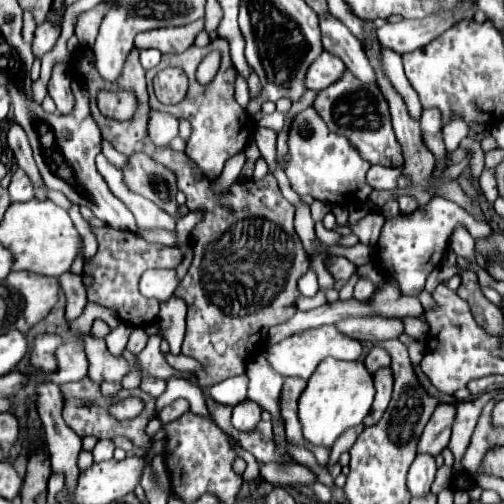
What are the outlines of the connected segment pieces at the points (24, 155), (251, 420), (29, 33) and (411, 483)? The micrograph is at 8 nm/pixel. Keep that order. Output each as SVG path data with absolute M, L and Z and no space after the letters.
M12 123L10 131L8 131L8 145L10 149L14 151L14 157L18 159L18 165L22 171L26 171L26 175L30 177L32 185L34 185L34 197L44 201L46 199L46 185L40 177L40 171L34 163L34 157L32 157L32 149L30 149L30 143L26 139L26 133L20 125Z
M244 399L238 405L234 405L234 413L232 413L232 425L240 431L250 431L258 425L260 421L260 405L256 401Z
M24 11L24 27L22 27L22 35L24 35L24 41L26 41L28 45L32 45L34 29L36 29L36 23L34 23L34 19L30 17L30 11Z
M418 453L408 471L408 489L414 497L420 497L430 491L430 485L436 475L436 459L428 453Z

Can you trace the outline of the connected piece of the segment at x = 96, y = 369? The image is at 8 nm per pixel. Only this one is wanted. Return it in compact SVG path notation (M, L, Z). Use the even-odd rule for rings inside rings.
M90 333L82 335L80 339L82 339L84 347L86 347L86 355L88 355L88 361L90 361L88 375L96 383L102 383L102 381L120 381L124 377L124 373L130 369L128 361L116 359L116 357L110 355L110 351L106 349L104 339L96 339Z

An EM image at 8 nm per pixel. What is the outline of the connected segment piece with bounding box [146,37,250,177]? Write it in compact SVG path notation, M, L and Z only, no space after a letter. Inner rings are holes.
M220 37L214 39L212 45L208 45L208 47L204 47L204 49L190 47L190 49L188 49L186 53L182 53L182 55L162 55L160 65L156 65L154 69L146 71L148 93L150 93L150 107L152 107L152 109L158 109L158 111L168 111L168 113L172 113L172 115L178 117L178 119L190 121L190 125L192 125L192 137L190 137L190 141L188 141L188 145L186 145L186 155L188 155L206 175L210 175L210 177L220 175L224 163L226 163L232 155L240 153L240 151L246 147L248 139L250 139L250 131L248 131L250 119L248 119L248 113L234 101L234 91L232 91L232 89L234 89L234 77L236 77L236 69L234 69L232 61L230 61L230 47L228 47L228 43L226 43L224 39L220 39ZM210 51L218 51L218 53L222 55L222 61L220 61L220 71L218 71L216 79L214 79L208 87L204 87L204 85L200 85L200 83L196 81L194 73L196 73L198 63L200 63ZM166 67L182 67L182 69L186 71L188 79L190 79L188 95L186 95L186 99L184 99L182 103L178 103L178 105L162 105L162 103L158 103L158 99L154 97L154 91L152 91L152 79L154 79L154 75L156 75L158 71L166 69Z

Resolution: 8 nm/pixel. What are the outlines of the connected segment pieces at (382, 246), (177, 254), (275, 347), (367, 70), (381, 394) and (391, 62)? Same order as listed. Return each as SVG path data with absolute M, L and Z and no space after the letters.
M434 197L426 207L426 211L414 211L412 215L398 215L384 223L378 239L378 259L384 273L388 273L394 281L398 281L402 293L416 295L420 289L424 289L428 273L436 265L440 265L442 253L448 249L448 239L454 233L456 223L476 223L476 237L486 237L488 233L492 233L492 229L486 223L474 221L464 209L442 197Z
M108 225L92 229L98 241L98 251L94 257L90 257L84 263L84 275L92 277L90 287L86 289L88 301L94 301L102 307L108 307L116 311L116 315L134 327L146 327L156 321L160 303L156 299L146 299L140 289L138 281L142 273L150 267L166 267L166 269L176 269L182 261L182 251L178 247L166 247L160 243L148 243L144 237L132 231L118 231Z
M322 325L316 329L306 329L306 331L294 333L280 343L266 345L262 351L262 355L270 361L270 365L274 367L276 373L280 373L282 377L302 377L304 381L310 379L310 375L316 371L318 363L324 361L328 355L334 359L342 359L342 361L356 361L360 357L360 353L362 353L362 343L358 339L346 337L334 325Z
M320 15L322 45L328 53L340 57L348 71L362 83L376 83L376 71L372 69L362 45L334 15Z
M378 369L374 373L374 385L376 385L376 397L374 397L370 413L364 419L366 427L376 425L388 407L388 401L392 395L392 371L390 369Z
M380 45L380 61L382 61L384 75L390 79L392 87L398 91L398 95L406 103L408 115L412 119L420 121L422 105L418 105L418 95L414 93L414 89L410 89L410 83L406 81L406 75L404 75L404 69L402 69L402 57L398 53L394 53L392 49Z

